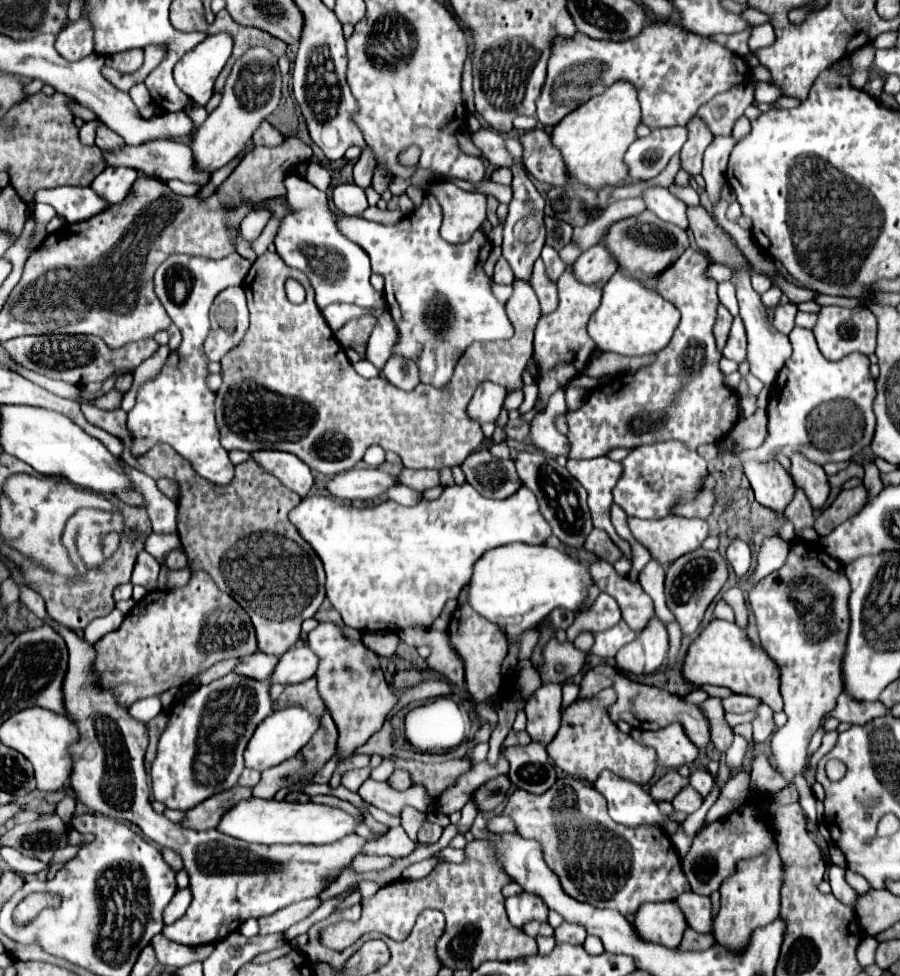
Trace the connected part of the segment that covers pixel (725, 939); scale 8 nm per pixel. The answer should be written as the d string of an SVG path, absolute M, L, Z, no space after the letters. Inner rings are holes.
M777 846L761 856L739 862L737 874L727 878L719 888L721 910L713 922L713 936L719 946L727 948L729 952L737 952L737 950L743 952L743 948L747 948L747 940L751 938L751 932L759 926L771 924L771 920L779 916L781 876L783 876L783 864Z

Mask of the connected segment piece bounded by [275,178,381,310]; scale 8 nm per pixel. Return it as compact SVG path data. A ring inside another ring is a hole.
M285 178L287 200L291 204L291 212L283 218L279 234L275 238L277 254L291 268L299 268L311 280L315 288L315 302L319 310L333 302L347 302L357 306L379 308L381 296L371 286L371 264L367 260L367 252L359 248L355 242L347 240L333 222L333 212L327 208L325 192L317 190L305 178Z

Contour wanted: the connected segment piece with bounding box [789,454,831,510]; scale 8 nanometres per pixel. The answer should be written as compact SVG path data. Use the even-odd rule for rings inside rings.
M795 454L791 458L791 470L789 472L795 480L795 486L799 486L807 494L813 510L821 510L829 498L829 492L831 492L831 488L827 484L825 470L819 464L809 462L801 454Z

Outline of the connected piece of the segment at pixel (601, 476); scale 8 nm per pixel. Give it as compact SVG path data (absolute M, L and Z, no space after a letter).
M603 456L591 460L567 460L567 470L589 492L589 510L593 516L593 526L605 530L611 536L611 540L621 548L621 552L631 560L631 546L627 540L617 536L609 516L609 506L613 504L611 488L621 476L621 464Z

